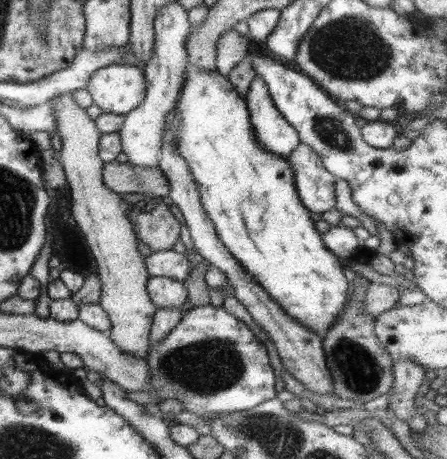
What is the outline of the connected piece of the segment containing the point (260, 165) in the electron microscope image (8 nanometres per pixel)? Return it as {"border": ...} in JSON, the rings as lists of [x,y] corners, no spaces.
{"border":[[[189,67],[175,107],[177,115],[170,123],[175,133],[177,150],[187,161],[194,176],[204,211],[216,229],[218,239],[226,246],[242,270],[250,274],[278,305],[306,330],[324,336],[334,326],[347,305],[351,282],[346,279],[342,263],[324,245],[316,230],[311,212],[302,205],[290,162],[286,157],[266,151],[255,138],[247,101],[242,98],[228,77],[217,70]]]}

